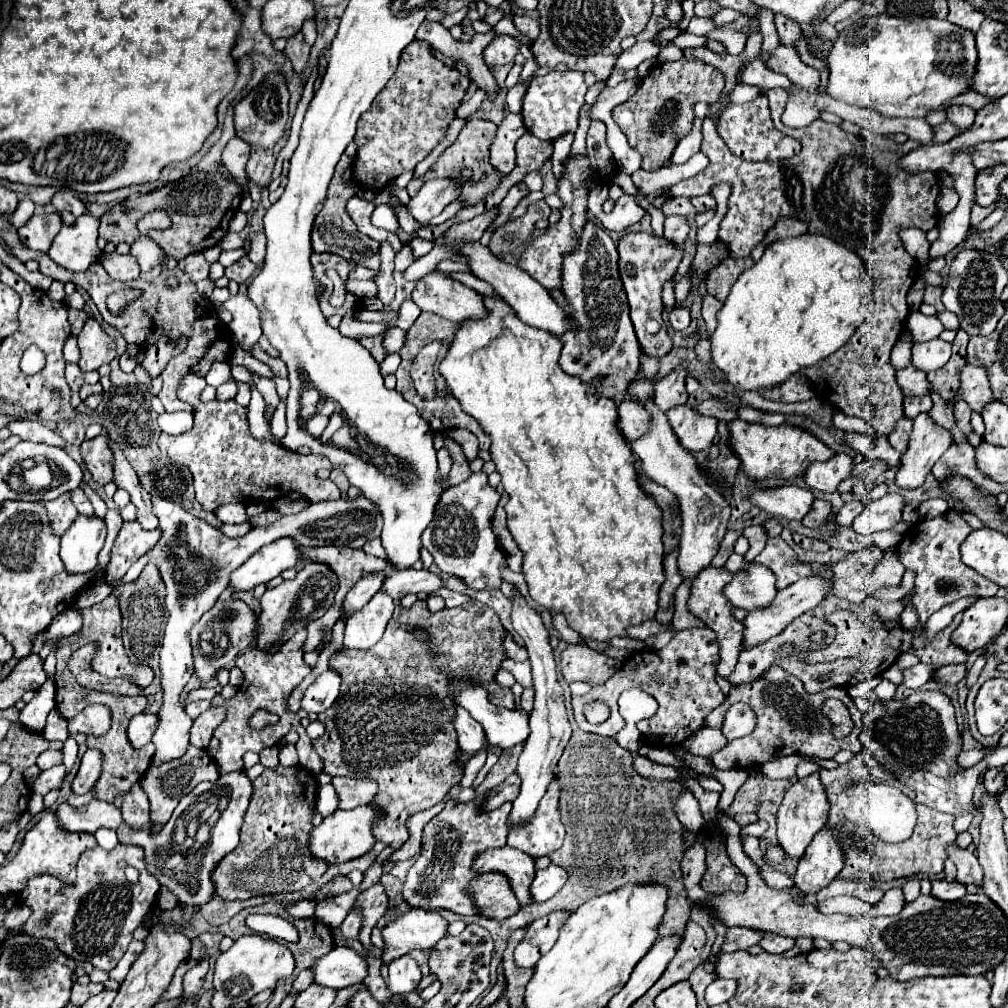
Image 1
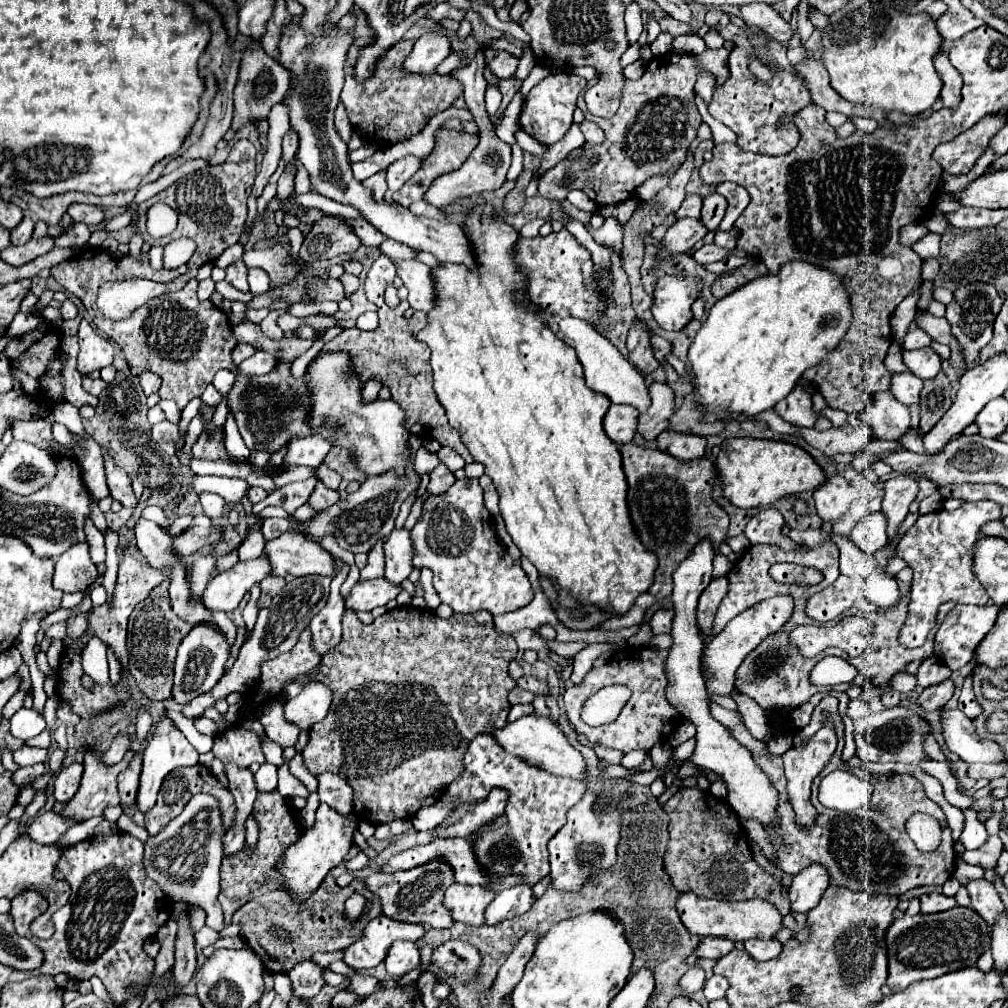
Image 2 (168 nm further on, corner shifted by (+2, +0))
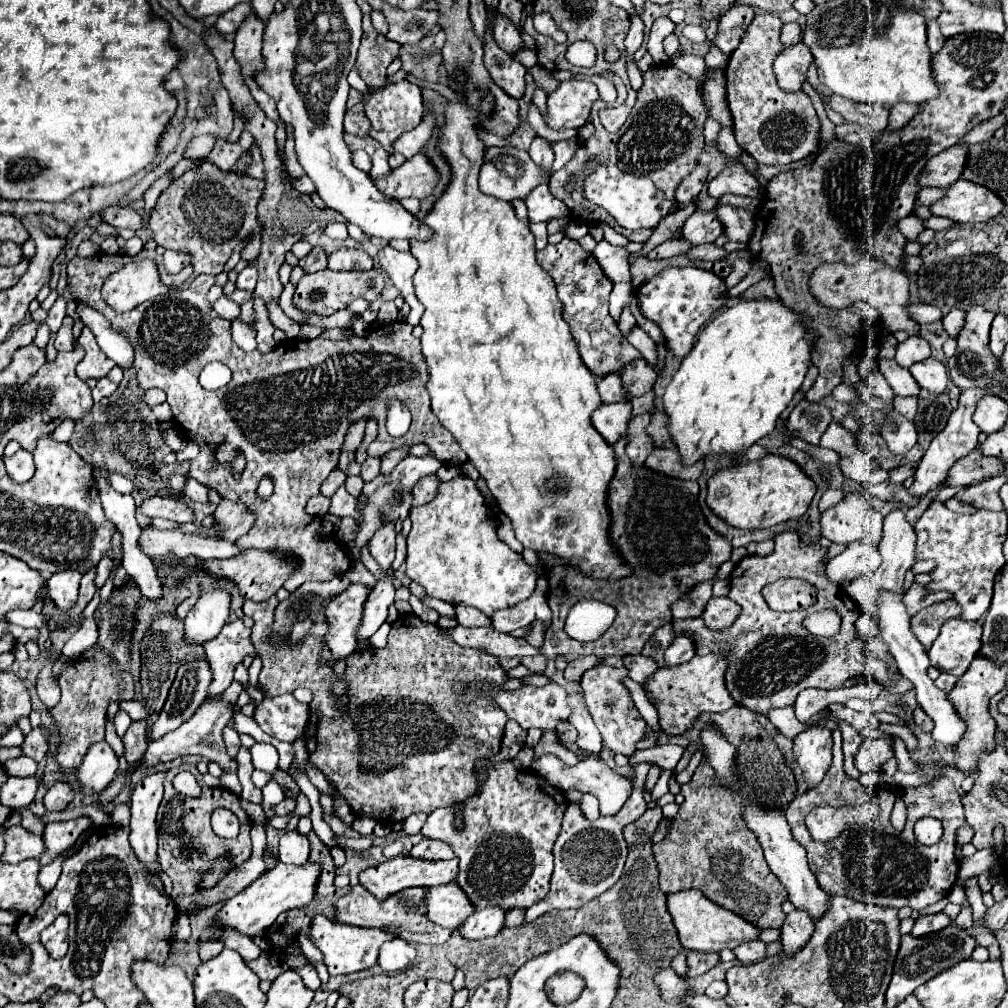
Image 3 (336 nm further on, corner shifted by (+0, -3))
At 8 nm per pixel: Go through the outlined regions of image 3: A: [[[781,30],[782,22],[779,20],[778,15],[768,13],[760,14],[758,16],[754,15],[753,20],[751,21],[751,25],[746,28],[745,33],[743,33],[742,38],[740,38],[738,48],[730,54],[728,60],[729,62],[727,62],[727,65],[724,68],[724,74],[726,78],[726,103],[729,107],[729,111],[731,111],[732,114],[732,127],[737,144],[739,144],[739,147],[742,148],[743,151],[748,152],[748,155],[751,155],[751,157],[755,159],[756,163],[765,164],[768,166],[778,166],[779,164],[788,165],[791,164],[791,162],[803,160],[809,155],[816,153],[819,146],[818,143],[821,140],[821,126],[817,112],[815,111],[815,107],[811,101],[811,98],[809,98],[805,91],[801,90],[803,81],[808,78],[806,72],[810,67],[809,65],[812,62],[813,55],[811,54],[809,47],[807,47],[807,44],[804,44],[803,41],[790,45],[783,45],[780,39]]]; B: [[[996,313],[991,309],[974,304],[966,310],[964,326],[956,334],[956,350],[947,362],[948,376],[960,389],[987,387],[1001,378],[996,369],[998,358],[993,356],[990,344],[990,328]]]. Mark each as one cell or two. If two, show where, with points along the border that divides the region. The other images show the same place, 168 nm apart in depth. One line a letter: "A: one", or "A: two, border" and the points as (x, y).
A: two, border (783, 45), (773, 61), (775, 79), (784, 90), (800, 90)
B: one

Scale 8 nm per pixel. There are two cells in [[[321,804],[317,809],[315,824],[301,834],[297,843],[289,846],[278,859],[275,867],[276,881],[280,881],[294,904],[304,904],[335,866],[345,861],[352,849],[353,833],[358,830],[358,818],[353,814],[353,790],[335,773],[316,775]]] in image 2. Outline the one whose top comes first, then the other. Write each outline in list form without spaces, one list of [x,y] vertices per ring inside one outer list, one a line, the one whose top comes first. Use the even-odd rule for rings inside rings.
[[[326,772],[318,773],[316,781],[322,803],[326,803],[341,815],[353,814],[353,790],[345,780],[335,773]]]
[[[326,803],[319,805],[315,824],[301,834],[297,843],[289,846],[278,859],[275,867],[276,881],[280,881],[293,900],[294,904],[304,904],[335,866],[345,861],[346,855],[352,849],[353,833],[358,830],[358,818],[355,814],[341,815]]]

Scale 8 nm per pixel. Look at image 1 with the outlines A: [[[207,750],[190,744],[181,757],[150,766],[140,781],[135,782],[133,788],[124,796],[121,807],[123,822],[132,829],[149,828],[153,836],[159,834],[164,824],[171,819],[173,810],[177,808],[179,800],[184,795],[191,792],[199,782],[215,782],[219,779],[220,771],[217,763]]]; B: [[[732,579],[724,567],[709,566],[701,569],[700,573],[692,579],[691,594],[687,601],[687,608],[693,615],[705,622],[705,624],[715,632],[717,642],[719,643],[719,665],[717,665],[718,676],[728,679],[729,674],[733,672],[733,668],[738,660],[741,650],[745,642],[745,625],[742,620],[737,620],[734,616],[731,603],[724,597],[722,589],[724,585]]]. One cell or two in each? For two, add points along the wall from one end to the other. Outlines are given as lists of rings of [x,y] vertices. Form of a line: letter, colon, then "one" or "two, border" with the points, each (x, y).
A: two, border (138, 781), (148, 798), (150, 817), (154, 821), (163, 824)
B: one

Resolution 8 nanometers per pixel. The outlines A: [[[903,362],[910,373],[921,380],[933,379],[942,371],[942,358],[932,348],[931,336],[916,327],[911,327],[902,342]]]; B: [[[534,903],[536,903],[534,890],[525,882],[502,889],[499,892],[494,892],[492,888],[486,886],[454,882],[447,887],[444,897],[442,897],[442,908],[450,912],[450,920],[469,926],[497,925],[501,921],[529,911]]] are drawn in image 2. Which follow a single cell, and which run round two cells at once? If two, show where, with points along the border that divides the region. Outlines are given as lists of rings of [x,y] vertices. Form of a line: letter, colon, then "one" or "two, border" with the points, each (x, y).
A: two, border (931, 346), (917, 348), (904, 351)
B: two, border (496, 892), (485, 906), (483, 913), (484, 923)

